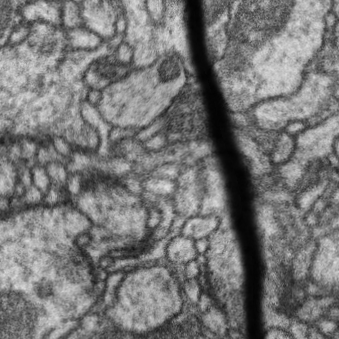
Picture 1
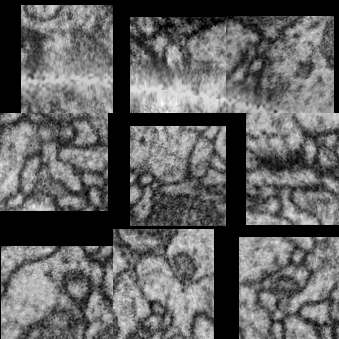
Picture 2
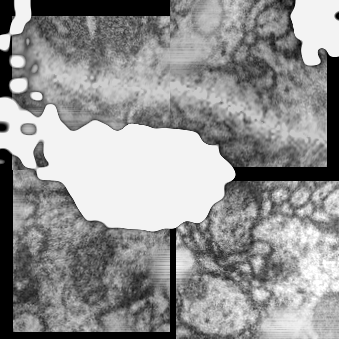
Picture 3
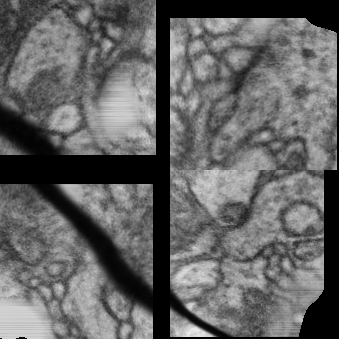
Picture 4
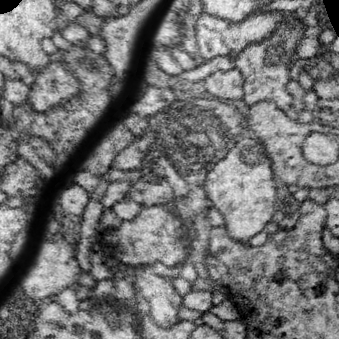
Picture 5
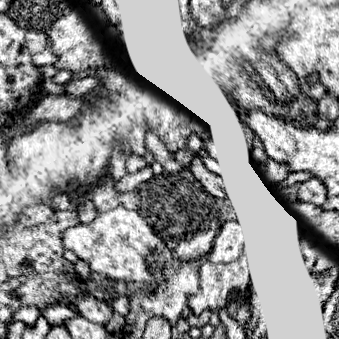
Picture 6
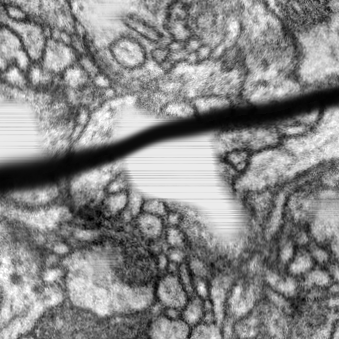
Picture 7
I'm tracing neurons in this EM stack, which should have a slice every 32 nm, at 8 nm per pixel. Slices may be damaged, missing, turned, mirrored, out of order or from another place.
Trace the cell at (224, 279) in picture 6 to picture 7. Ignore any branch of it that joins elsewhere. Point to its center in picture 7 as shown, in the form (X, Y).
(203, 78)

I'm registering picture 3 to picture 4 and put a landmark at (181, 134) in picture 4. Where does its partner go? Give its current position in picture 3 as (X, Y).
(246, 196)

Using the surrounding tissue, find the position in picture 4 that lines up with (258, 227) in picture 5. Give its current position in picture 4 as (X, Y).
(263, 151)

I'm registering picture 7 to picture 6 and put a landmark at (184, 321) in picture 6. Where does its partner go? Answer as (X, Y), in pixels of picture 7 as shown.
(165, 58)

